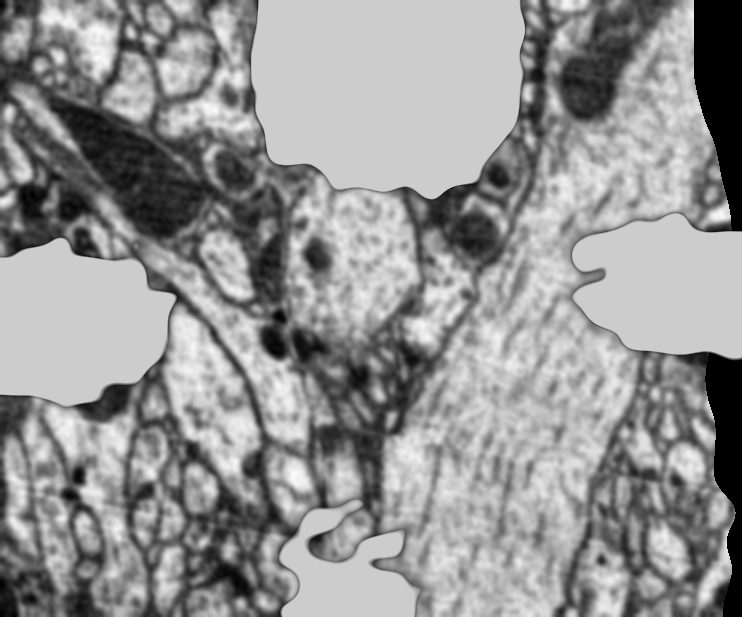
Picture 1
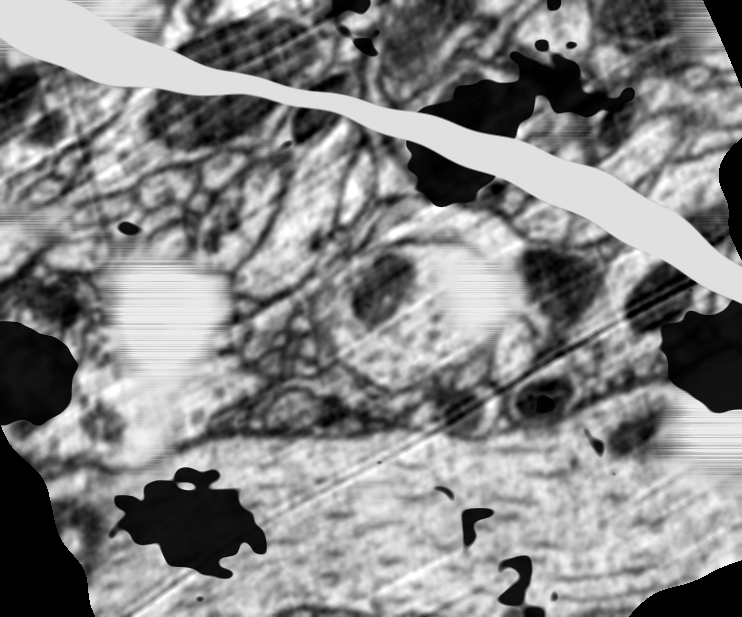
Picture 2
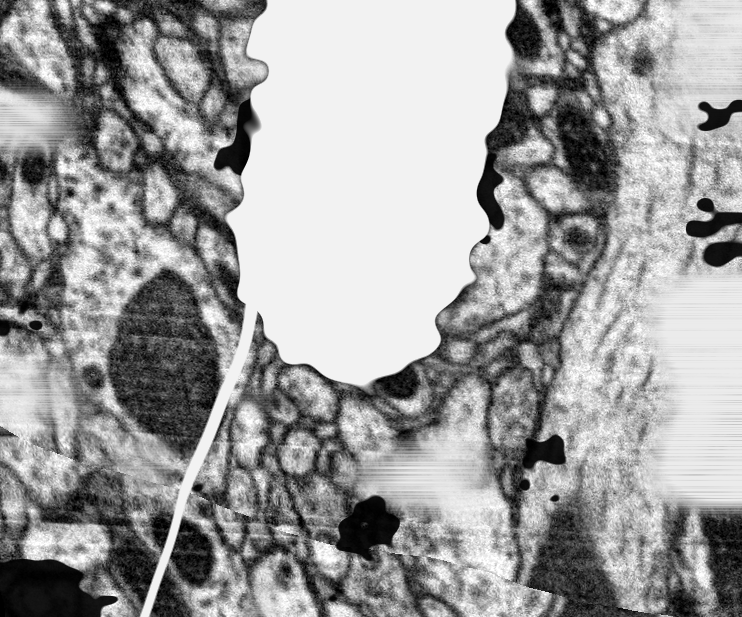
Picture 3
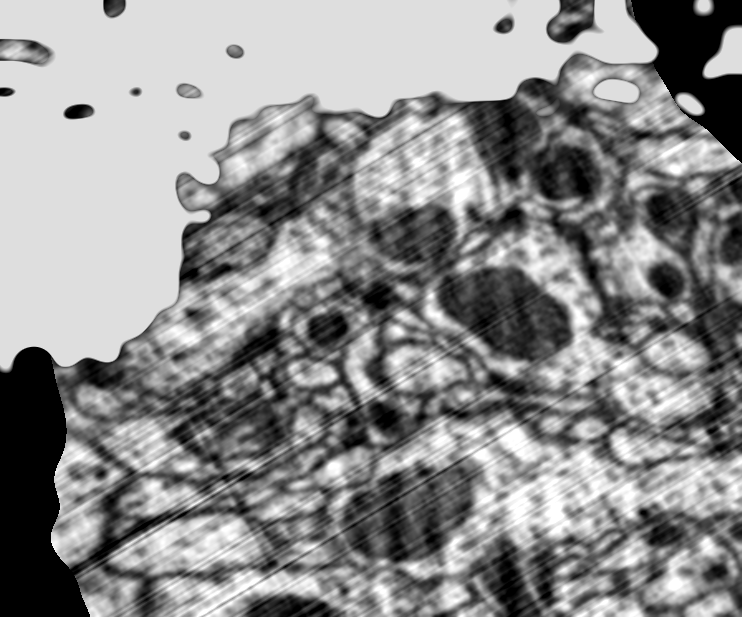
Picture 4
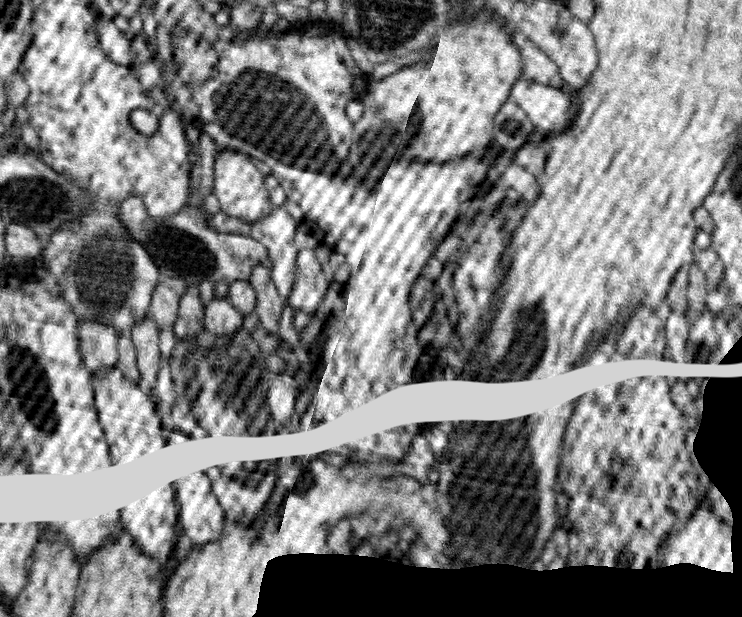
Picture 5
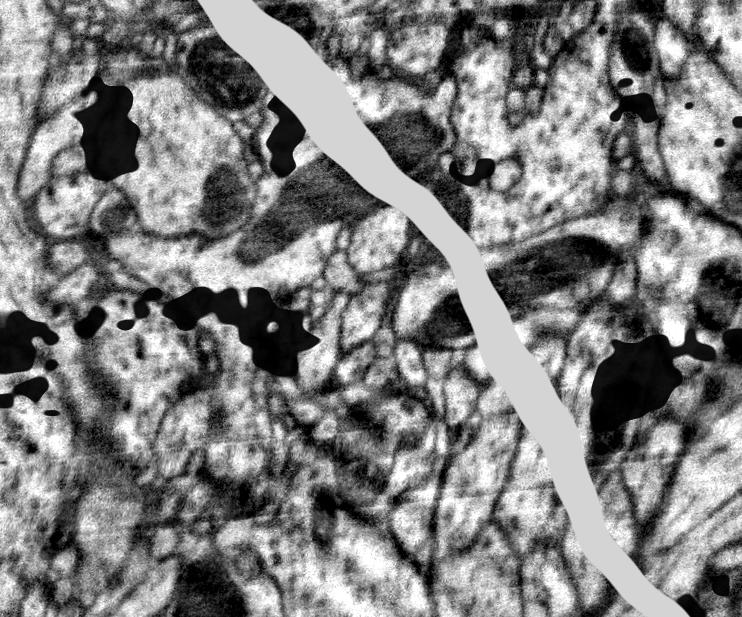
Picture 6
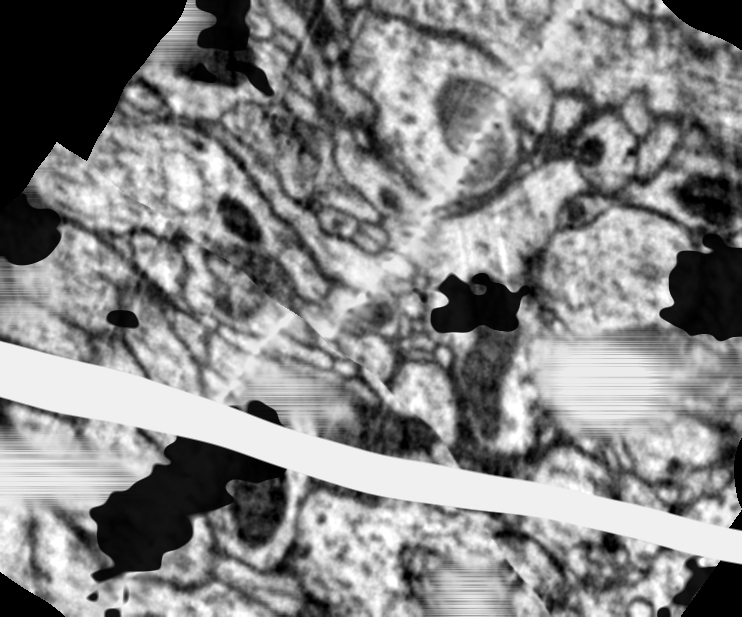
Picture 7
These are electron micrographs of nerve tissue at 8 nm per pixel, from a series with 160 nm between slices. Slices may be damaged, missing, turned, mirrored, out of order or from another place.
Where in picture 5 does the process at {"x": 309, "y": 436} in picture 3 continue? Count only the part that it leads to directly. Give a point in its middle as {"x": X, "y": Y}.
{"x": 221, "y": 318}

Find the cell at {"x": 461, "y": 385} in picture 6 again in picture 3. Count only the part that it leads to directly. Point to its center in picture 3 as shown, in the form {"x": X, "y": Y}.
{"x": 241, "y": 499}

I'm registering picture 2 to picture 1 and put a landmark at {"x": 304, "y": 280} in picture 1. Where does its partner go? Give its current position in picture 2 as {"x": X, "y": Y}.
{"x": 341, "y": 287}

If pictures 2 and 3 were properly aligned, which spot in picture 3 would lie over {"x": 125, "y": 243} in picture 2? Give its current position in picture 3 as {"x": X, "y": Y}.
{"x": 287, "y": 507}

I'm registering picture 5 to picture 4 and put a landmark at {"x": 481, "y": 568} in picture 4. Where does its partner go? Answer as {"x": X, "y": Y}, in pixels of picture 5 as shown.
{"x": 32, "y": 219}

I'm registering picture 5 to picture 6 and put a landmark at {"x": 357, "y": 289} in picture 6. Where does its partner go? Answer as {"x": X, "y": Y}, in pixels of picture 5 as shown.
{"x": 259, "y": 219}

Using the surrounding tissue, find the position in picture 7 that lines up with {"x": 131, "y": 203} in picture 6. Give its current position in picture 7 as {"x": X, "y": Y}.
{"x": 572, "y": 220}

